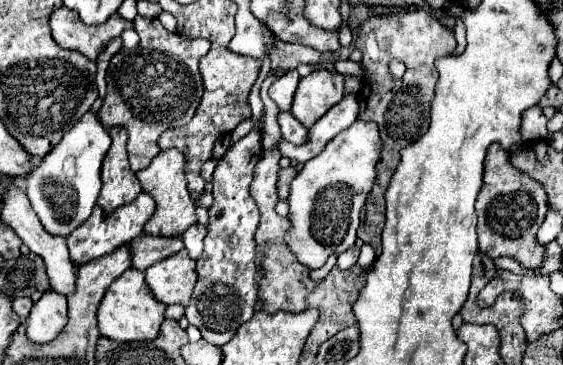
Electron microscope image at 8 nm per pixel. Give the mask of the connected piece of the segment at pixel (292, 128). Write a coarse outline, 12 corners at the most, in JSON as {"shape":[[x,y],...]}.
{"shape":[[291,112],[279,114],[283,140],[301,144],[307,128],[293,118]]}

